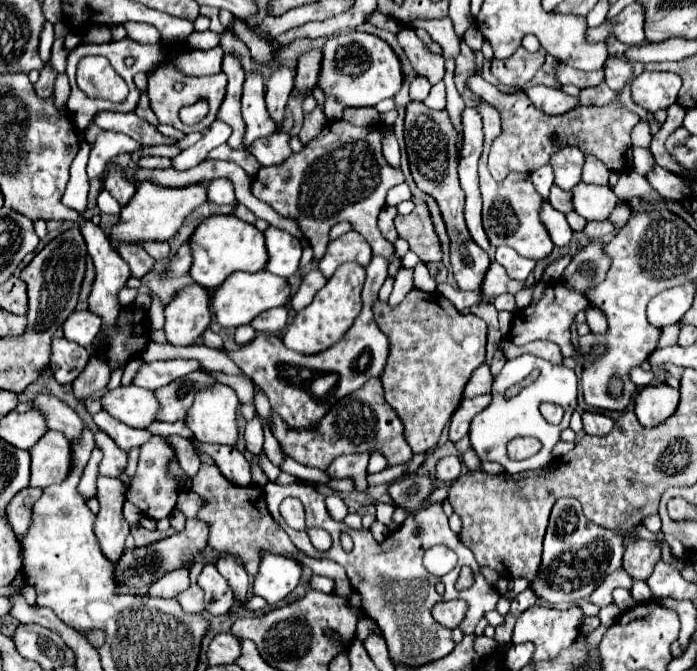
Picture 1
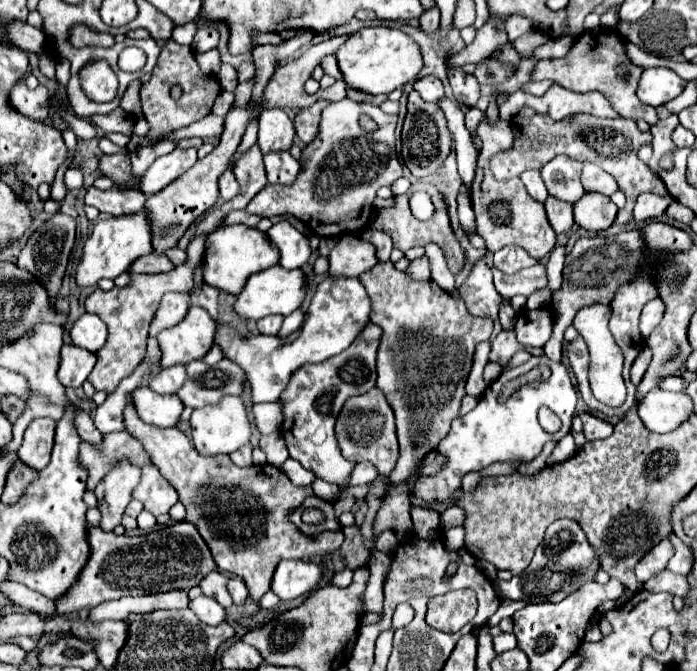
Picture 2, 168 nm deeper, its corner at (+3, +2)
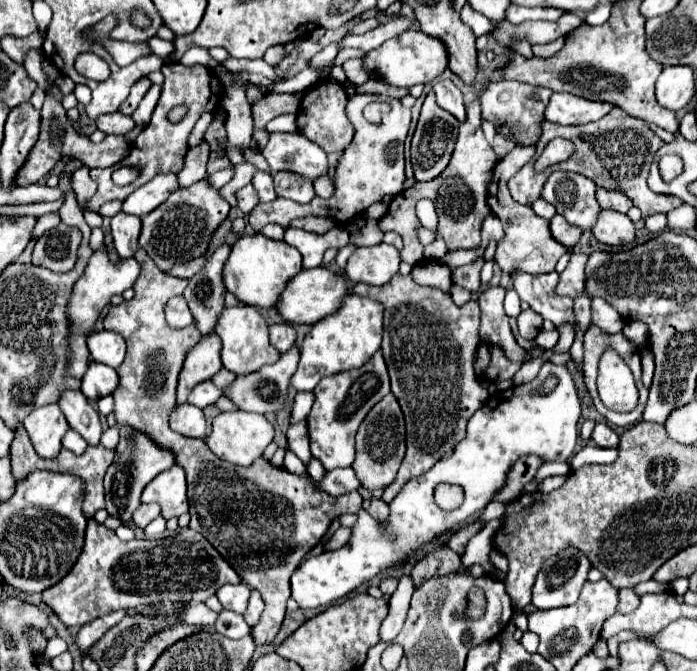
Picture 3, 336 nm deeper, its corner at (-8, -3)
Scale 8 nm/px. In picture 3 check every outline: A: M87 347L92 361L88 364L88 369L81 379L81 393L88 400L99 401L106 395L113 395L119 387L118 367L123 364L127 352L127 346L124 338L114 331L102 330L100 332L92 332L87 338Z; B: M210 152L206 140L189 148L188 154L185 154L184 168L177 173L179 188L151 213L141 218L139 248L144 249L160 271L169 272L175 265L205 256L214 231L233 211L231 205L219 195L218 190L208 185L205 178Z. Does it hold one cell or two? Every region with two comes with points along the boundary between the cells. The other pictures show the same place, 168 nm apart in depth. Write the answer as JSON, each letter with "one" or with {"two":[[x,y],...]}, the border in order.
{"A":{"two":[[92,361],[95,360],[116,369]]},"B":{"two":[[205,178],[191,184],[178,188]]}}

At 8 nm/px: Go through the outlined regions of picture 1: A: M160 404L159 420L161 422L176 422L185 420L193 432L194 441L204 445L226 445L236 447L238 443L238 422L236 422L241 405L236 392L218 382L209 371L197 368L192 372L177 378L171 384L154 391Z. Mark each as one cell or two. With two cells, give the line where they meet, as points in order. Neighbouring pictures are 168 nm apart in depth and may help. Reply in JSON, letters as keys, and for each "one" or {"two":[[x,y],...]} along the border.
{"A":{"two":[[217,381],[209,388],[201,389],[195,395],[190,408],[185,413],[185,419]]}}

